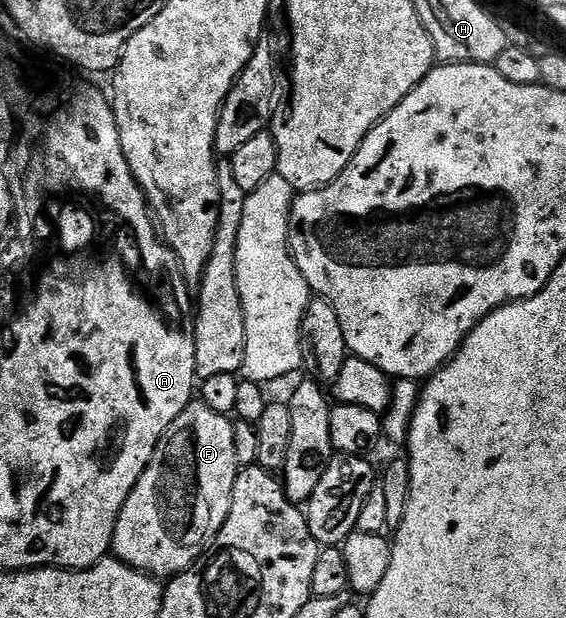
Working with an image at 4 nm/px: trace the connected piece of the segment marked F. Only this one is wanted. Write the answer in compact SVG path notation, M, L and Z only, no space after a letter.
M192 402L168 426L156 446L144 474L118 515L112 552L117 559L155 578L173 578L187 572L198 561L228 518L232 486L238 477L234 424L230 416L216 414L201 402Z

